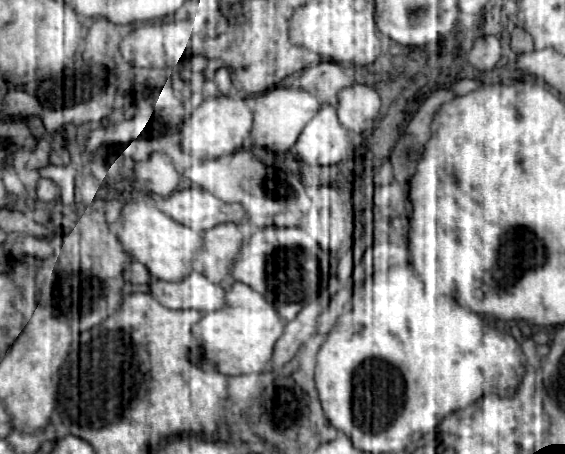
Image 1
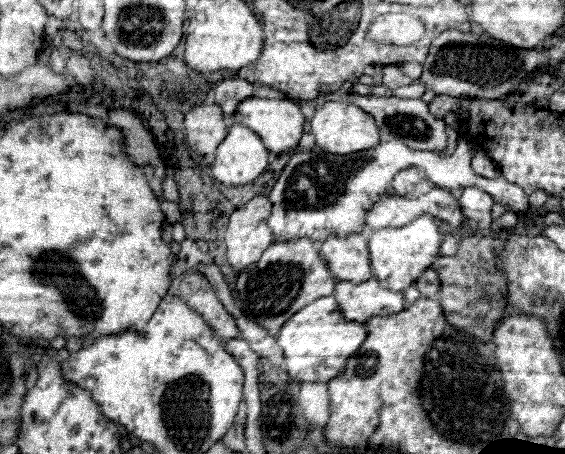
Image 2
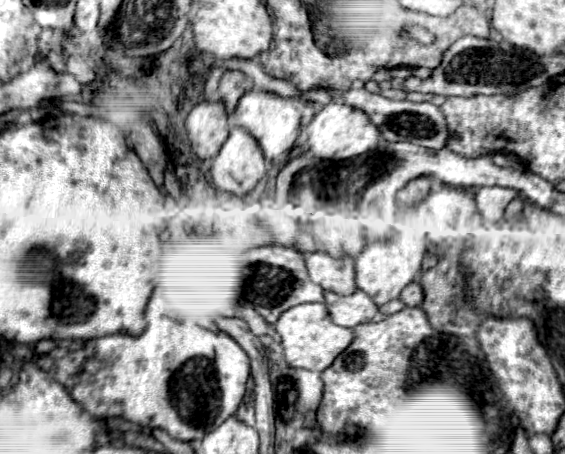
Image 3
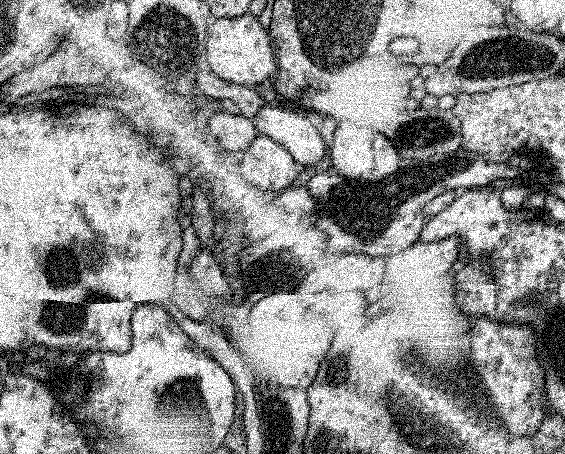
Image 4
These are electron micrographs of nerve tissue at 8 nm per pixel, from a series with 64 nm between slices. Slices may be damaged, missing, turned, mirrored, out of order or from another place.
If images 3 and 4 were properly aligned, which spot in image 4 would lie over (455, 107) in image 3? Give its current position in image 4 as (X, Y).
(474, 107)

